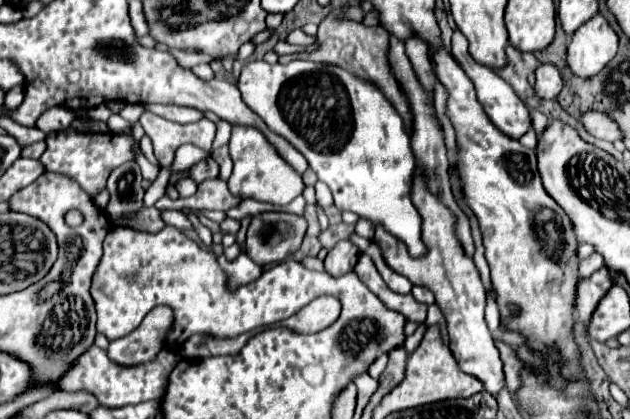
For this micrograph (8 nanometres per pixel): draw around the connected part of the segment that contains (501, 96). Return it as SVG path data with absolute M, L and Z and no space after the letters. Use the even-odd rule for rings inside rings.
M454 31L454 37L452 37L452 53L454 53L456 61L460 61L462 69L464 69L466 75L470 77L470 81L474 83L478 103L484 107L484 113L488 115L488 119L490 119L502 133L506 133L508 137L512 137L512 139L522 137L522 135L532 127L532 125L530 125L530 111L528 111L528 107L518 99L518 95L514 93L514 89L512 89L506 81L502 81L502 77L498 77L492 69L486 69L484 65L478 65L478 63L470 57L468 41L466 41L466 37L464 37L460 31Z

